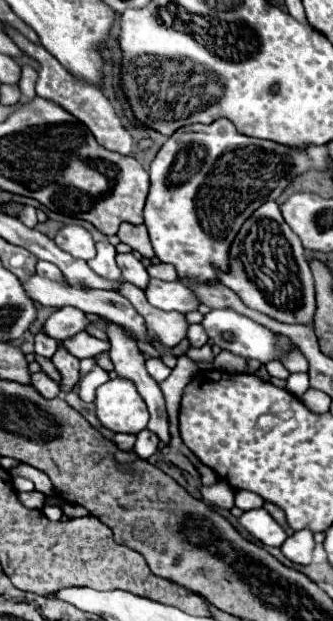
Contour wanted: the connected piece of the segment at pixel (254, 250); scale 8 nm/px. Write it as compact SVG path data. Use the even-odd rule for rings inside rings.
M274 201L264 203L242 225L230 247L230 271L220 281L232 289L250 309L256 309L280 323L308 325L314 319L314 279L304 257L300 239L290 231Z

